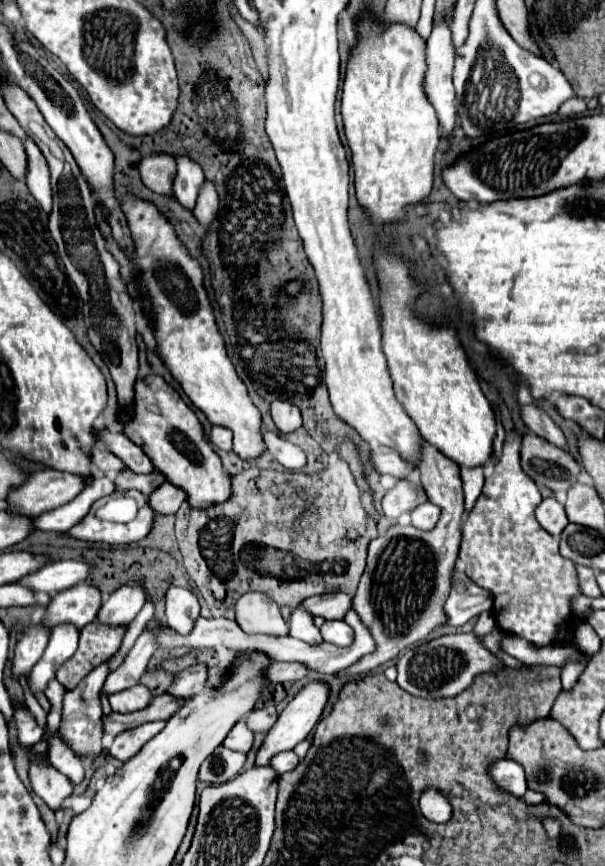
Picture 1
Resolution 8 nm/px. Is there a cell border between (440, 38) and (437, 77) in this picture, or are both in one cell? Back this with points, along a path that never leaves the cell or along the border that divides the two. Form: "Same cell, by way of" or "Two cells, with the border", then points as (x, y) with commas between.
Same cell, by way of (436, 58)

